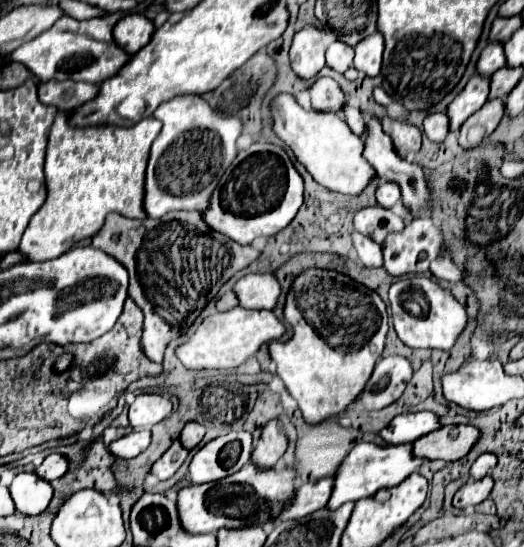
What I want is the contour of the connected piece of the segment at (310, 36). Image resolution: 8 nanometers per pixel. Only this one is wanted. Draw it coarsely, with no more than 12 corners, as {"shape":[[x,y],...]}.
{"shape":[[306,25],[294,35],[290,65],[316,79],[326,65],[322,31]]}

